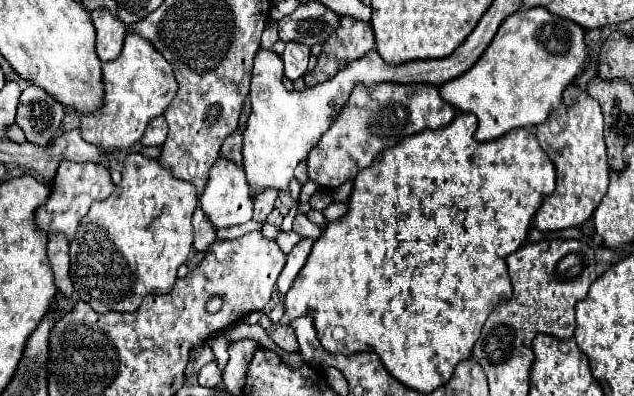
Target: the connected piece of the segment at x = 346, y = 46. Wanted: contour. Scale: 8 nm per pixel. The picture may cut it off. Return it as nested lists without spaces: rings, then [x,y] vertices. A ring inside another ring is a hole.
[[[341,16],[339,30],[335,30],[335,34],[323,44],[323,52],[317,58],[315,70],[305,74],[307,88],[313,88],[333,78],[339,72],[339,68],[345,68],[353,60],[363,58],[373,46],[375,38],[369,24],[349,16]]]

